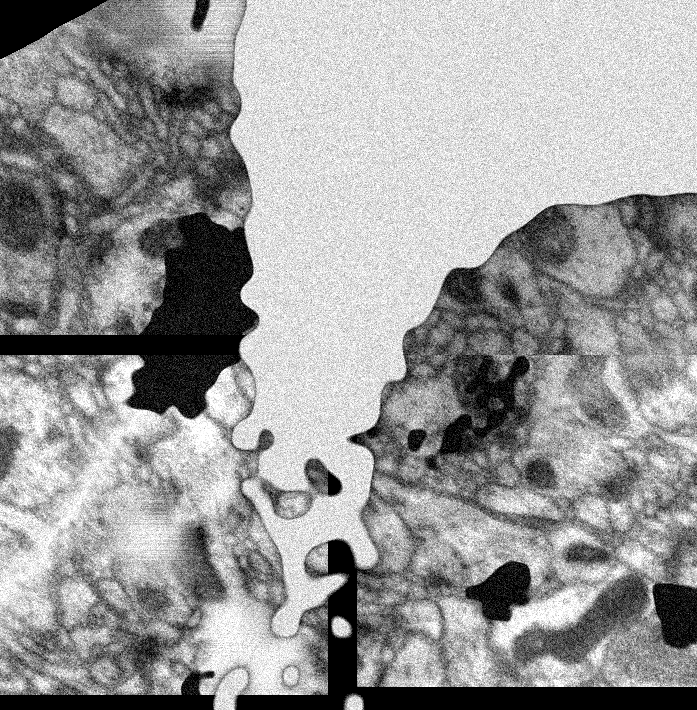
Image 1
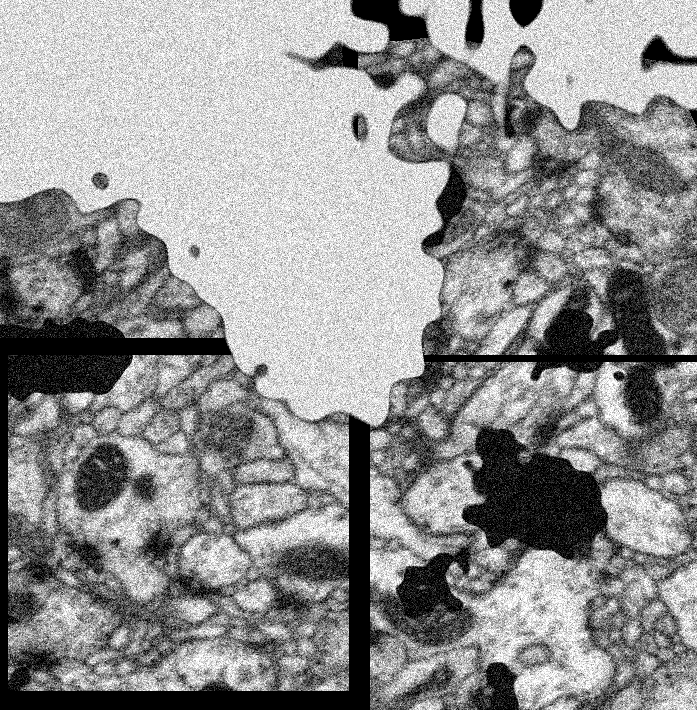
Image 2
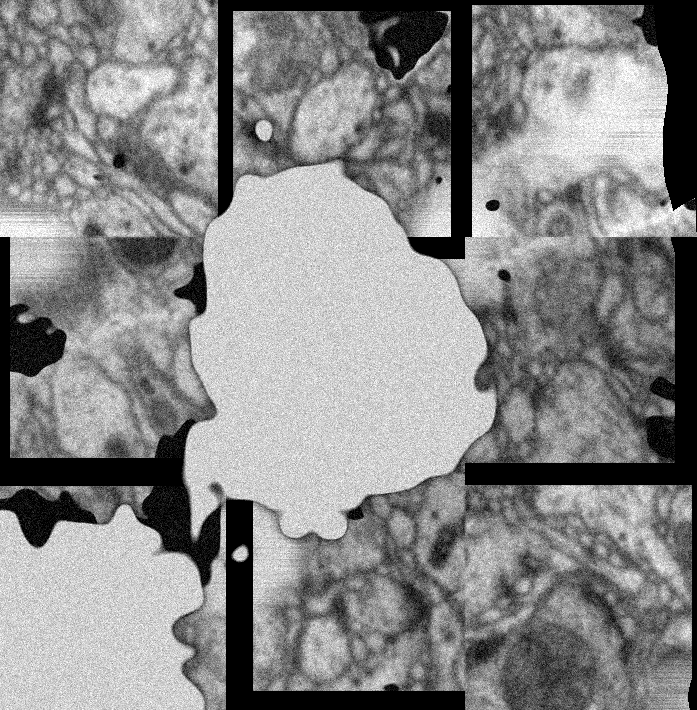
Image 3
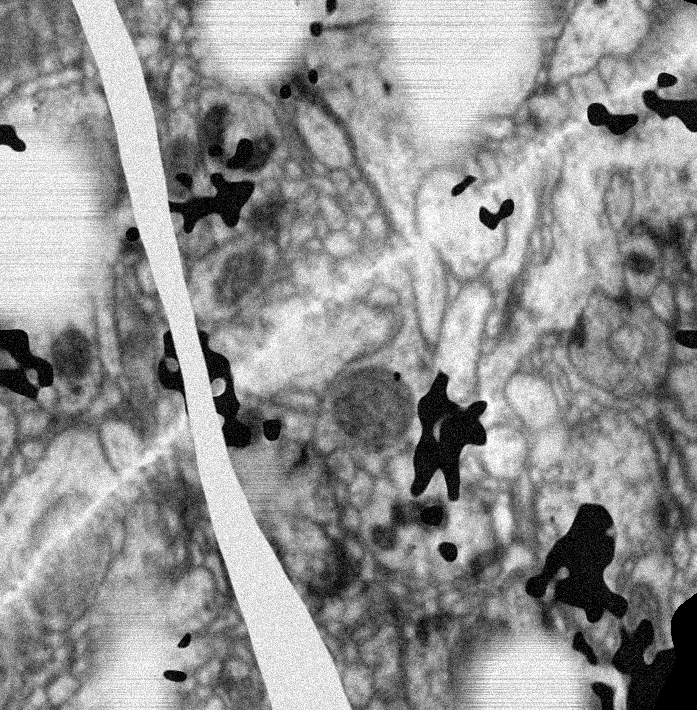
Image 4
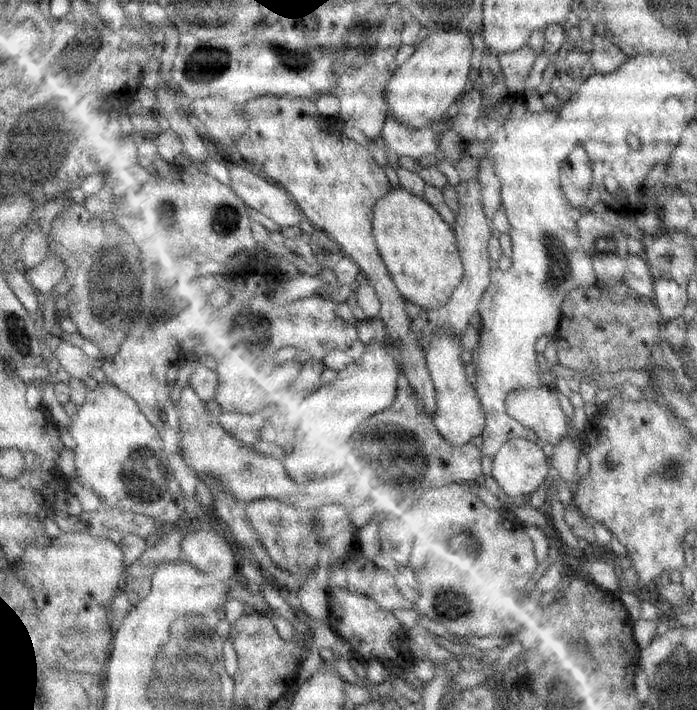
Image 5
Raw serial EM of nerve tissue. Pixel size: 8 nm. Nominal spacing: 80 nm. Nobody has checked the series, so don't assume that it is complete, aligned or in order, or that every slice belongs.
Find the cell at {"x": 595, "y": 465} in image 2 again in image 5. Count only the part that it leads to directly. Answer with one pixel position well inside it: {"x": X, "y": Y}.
{"x": 404, "y": 142}

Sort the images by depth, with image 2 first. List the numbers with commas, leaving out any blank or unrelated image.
2, 1, 5, 4, 3

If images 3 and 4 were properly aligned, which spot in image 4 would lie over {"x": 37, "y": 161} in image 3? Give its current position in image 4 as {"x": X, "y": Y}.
{"x": 190, "y": 38}

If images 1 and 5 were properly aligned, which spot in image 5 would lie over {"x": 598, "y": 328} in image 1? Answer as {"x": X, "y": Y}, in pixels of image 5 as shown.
{"x": 132, "y": 367}

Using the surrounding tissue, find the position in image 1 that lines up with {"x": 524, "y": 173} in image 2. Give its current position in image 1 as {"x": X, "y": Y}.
{"x": 691, "y": 455}

